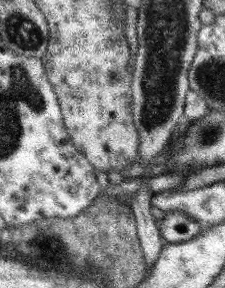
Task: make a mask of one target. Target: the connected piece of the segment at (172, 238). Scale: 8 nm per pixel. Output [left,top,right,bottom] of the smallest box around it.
[159,211,202,244]

